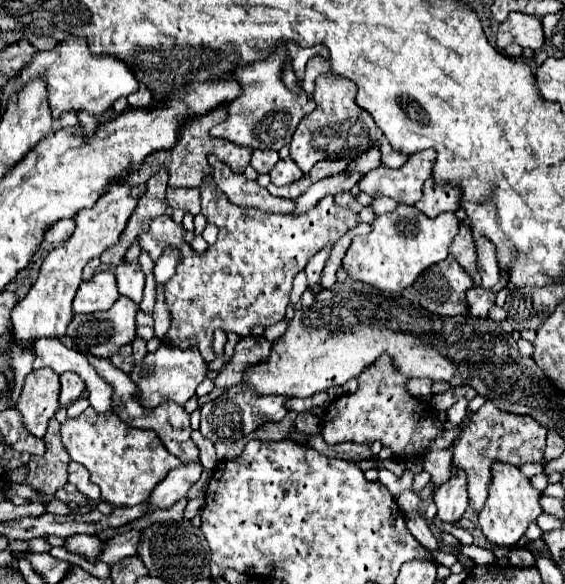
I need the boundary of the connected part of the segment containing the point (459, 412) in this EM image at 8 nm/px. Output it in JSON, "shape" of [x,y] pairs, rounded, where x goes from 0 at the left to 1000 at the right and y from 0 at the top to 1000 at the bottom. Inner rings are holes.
{"shape":[[[812,683],[798,700],[791,700],[791,721],[798,721],[802,728],[812,728],[816,721],[819,721],[819,714],[823,714],[823,700],[827,700],[827,683]]]}

